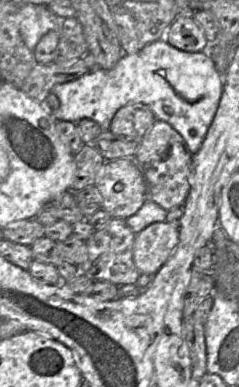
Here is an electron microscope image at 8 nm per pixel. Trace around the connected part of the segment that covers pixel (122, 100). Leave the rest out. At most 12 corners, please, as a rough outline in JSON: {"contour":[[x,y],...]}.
{"contour":[[159,39],[54,86],[55,119],[103,131],[143,103],[190,152],[219,107],[207,51]]}

